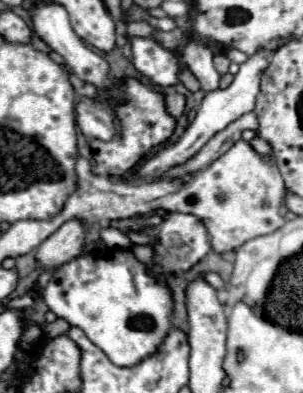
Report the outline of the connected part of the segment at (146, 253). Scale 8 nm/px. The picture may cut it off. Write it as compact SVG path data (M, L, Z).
M133 245L133 253L135 257L139 257L139 261L143 261L147 267L153 265L153 247L151 245Z

